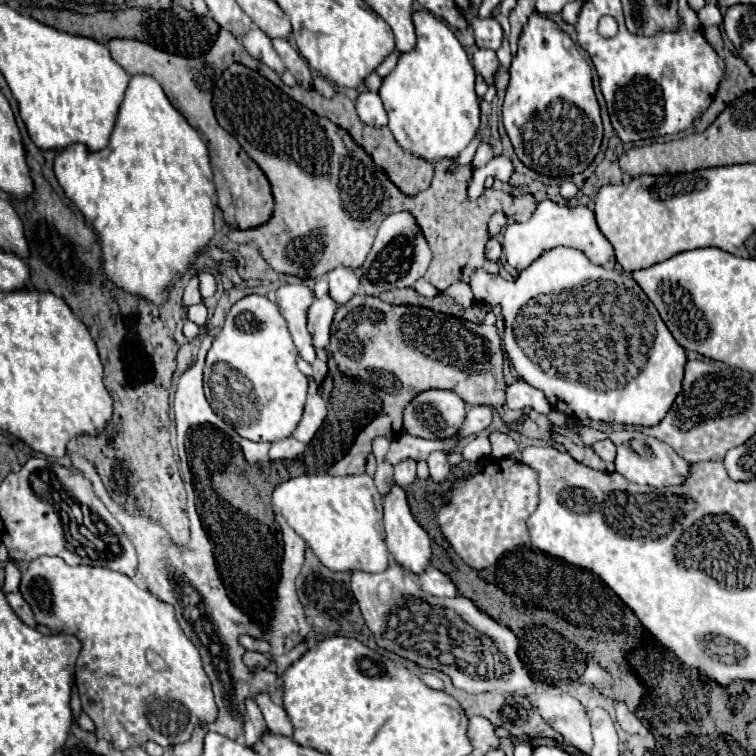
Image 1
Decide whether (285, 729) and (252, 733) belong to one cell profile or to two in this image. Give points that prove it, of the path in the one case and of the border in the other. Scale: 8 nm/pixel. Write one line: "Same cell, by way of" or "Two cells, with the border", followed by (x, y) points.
Two cells, with the border (254, 699), (254, 702), (256, 702), (257, 707), (260, 707), (261, 715), (264, 715), (264, 720), (267, 724), (267, 729)

